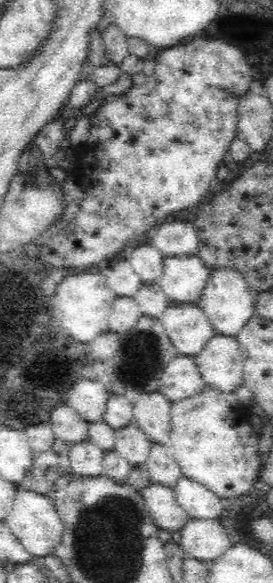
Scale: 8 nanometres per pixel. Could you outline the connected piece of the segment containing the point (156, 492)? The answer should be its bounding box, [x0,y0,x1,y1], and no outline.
[141,483,189,533]

